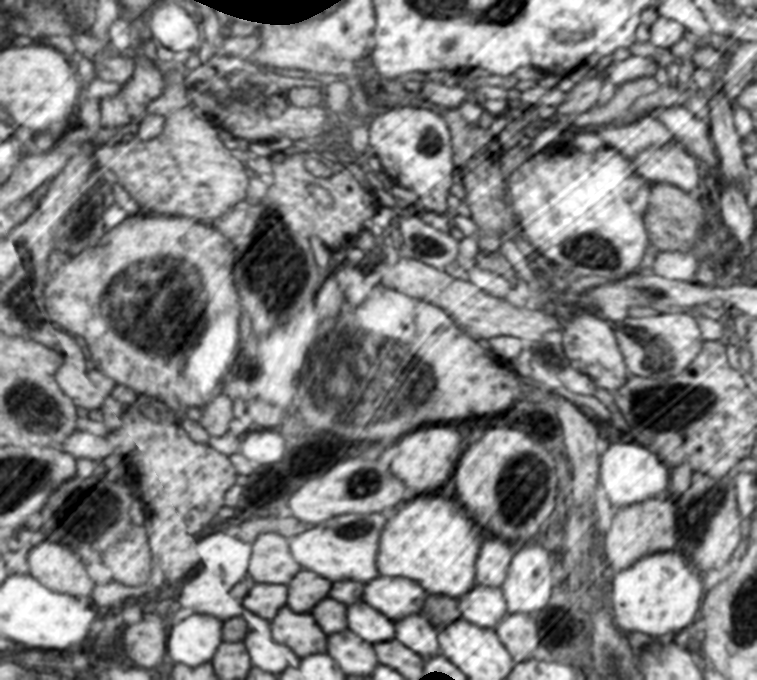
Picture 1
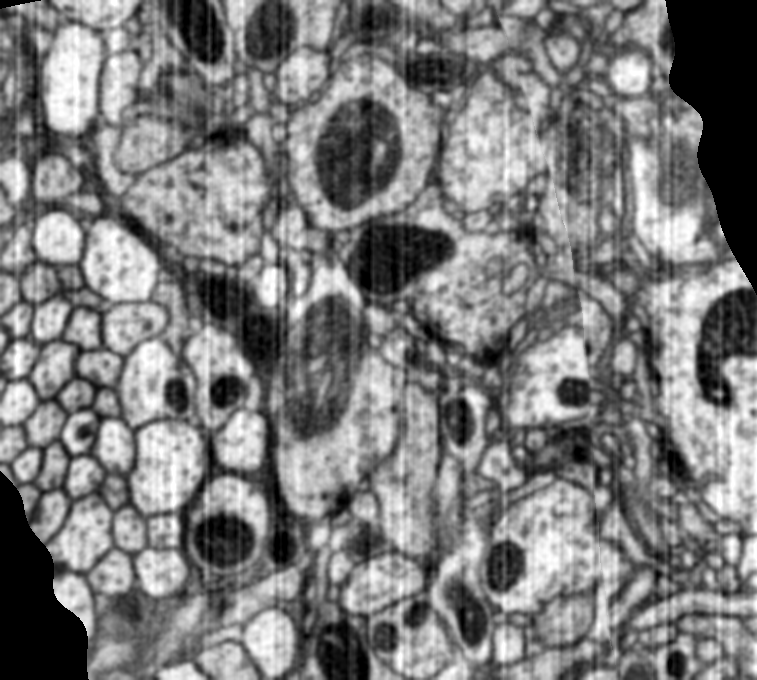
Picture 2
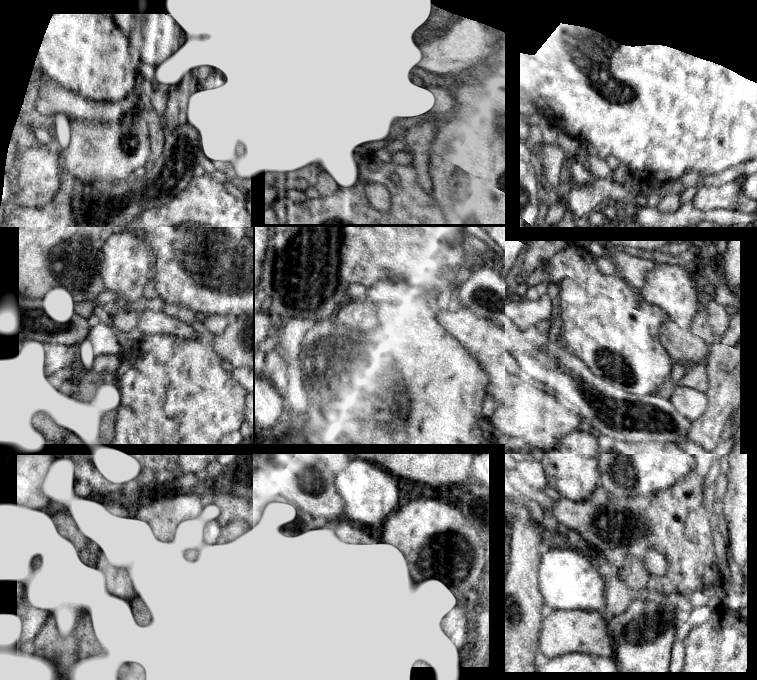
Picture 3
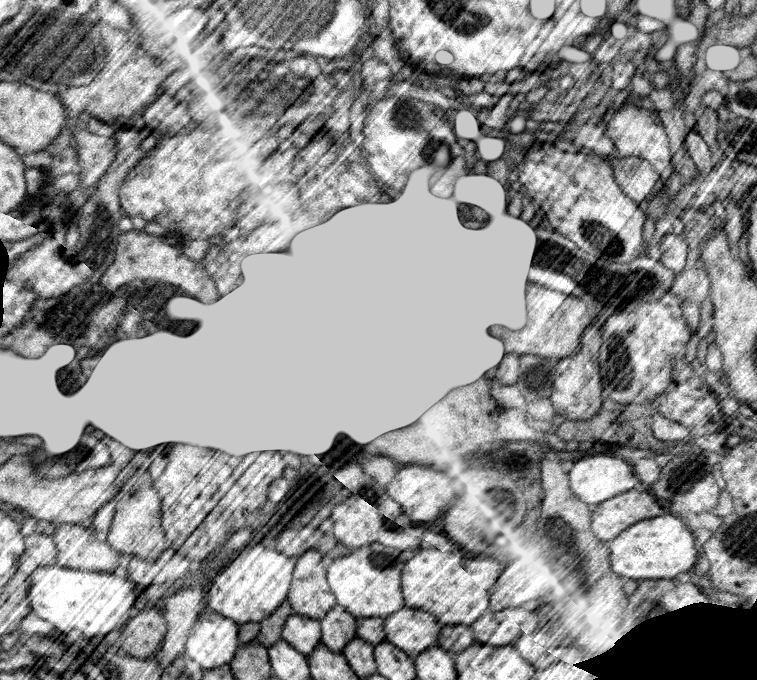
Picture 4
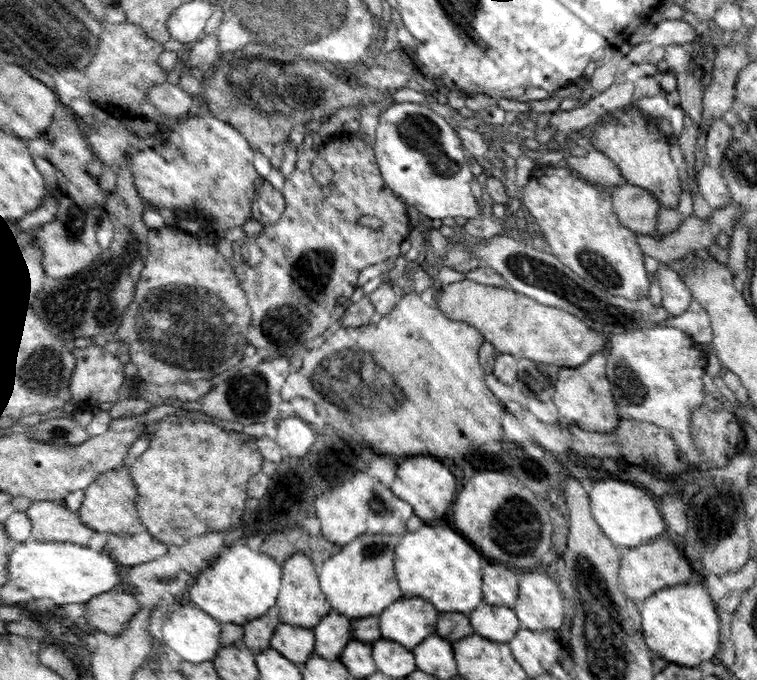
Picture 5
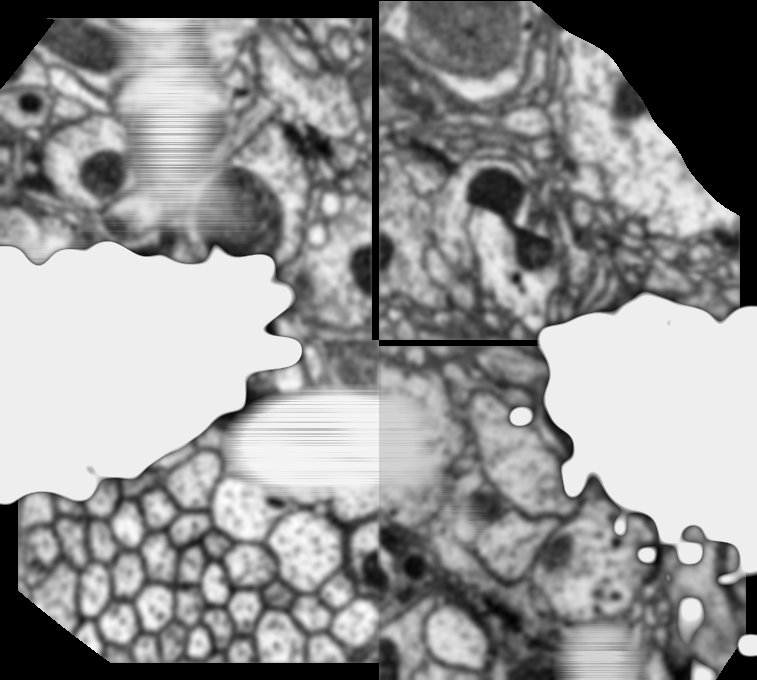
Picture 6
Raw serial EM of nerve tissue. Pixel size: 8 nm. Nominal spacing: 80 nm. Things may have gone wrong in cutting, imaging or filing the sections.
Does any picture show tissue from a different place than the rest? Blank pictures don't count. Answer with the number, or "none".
none

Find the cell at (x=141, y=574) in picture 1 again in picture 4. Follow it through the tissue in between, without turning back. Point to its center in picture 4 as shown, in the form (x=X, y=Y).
(x=137, y=529)

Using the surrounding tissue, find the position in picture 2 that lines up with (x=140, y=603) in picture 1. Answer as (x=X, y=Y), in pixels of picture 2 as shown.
(x=94, y=172)

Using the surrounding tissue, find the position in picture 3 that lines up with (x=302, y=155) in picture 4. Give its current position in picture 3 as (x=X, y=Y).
(x=399, y=167)

